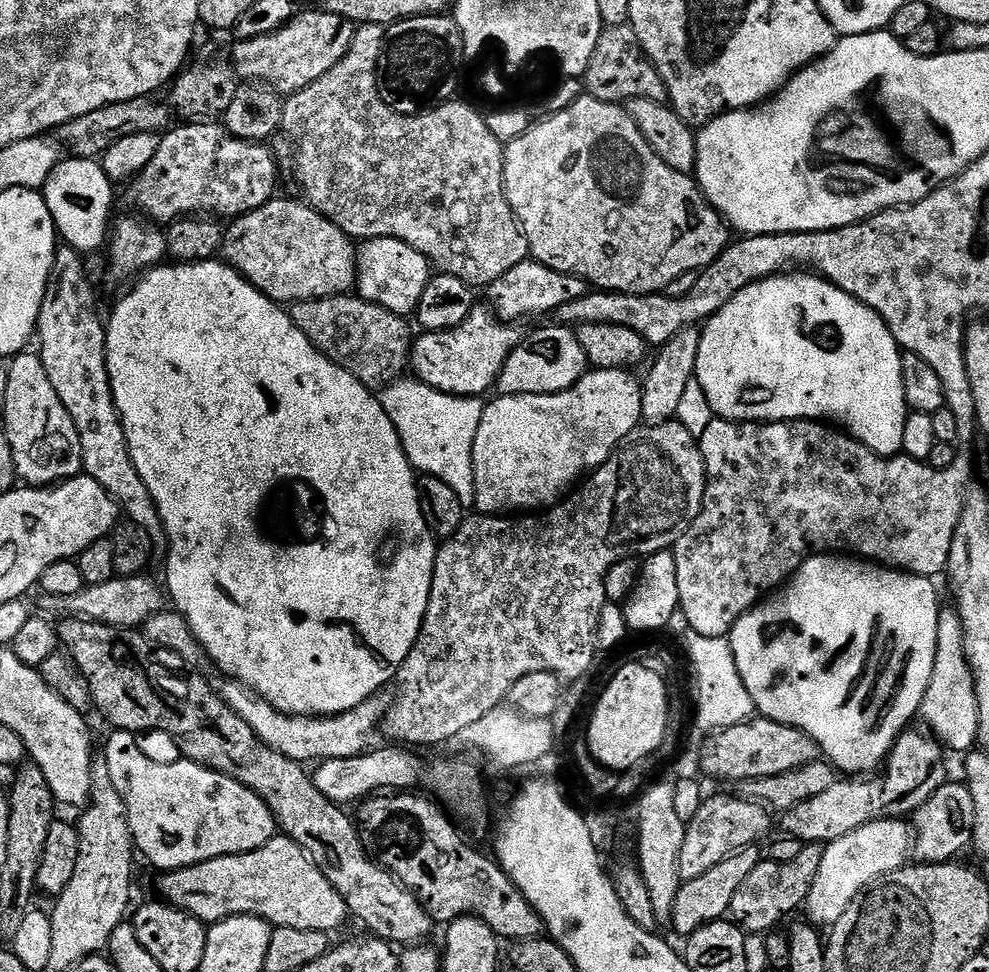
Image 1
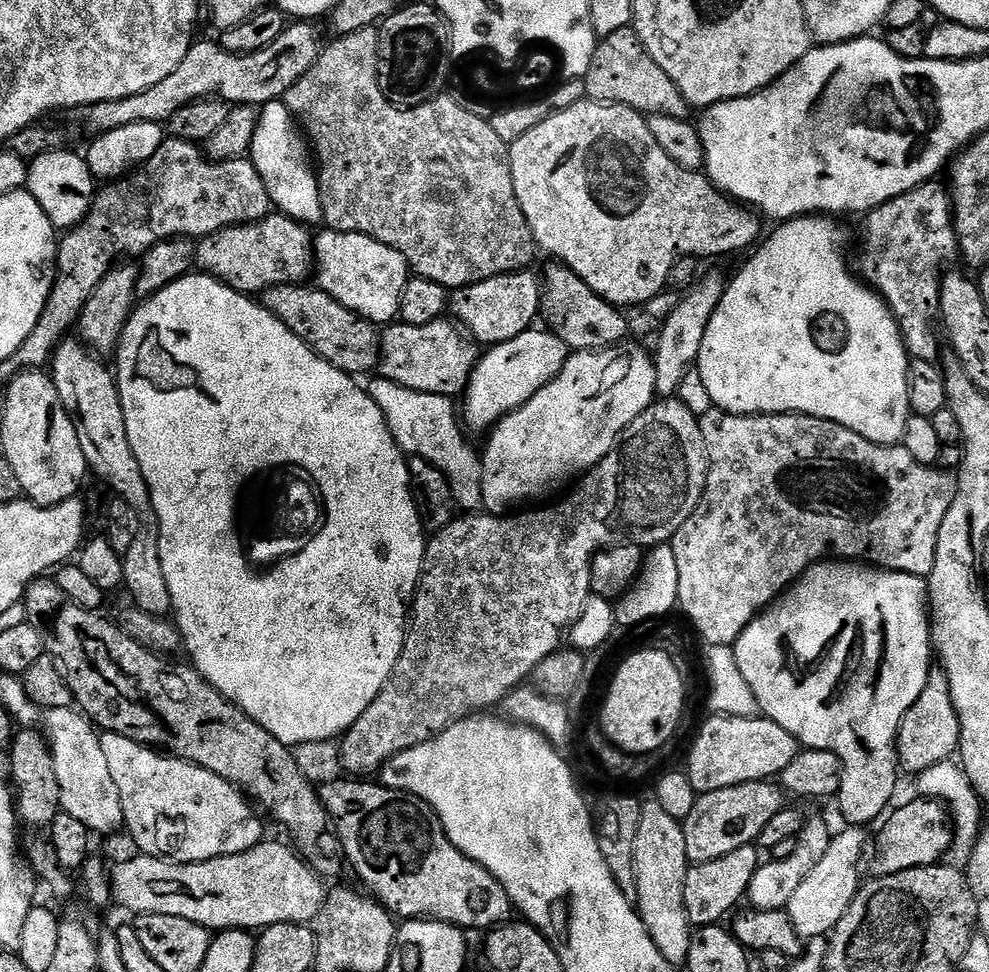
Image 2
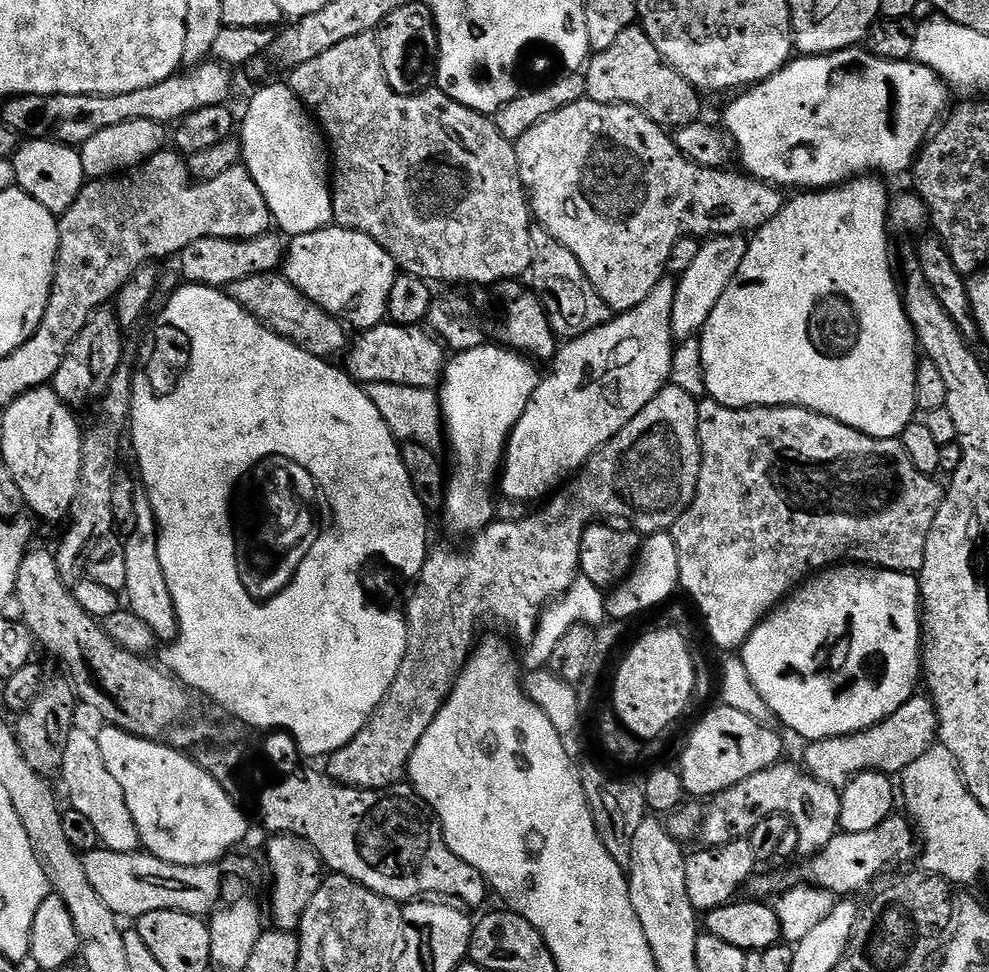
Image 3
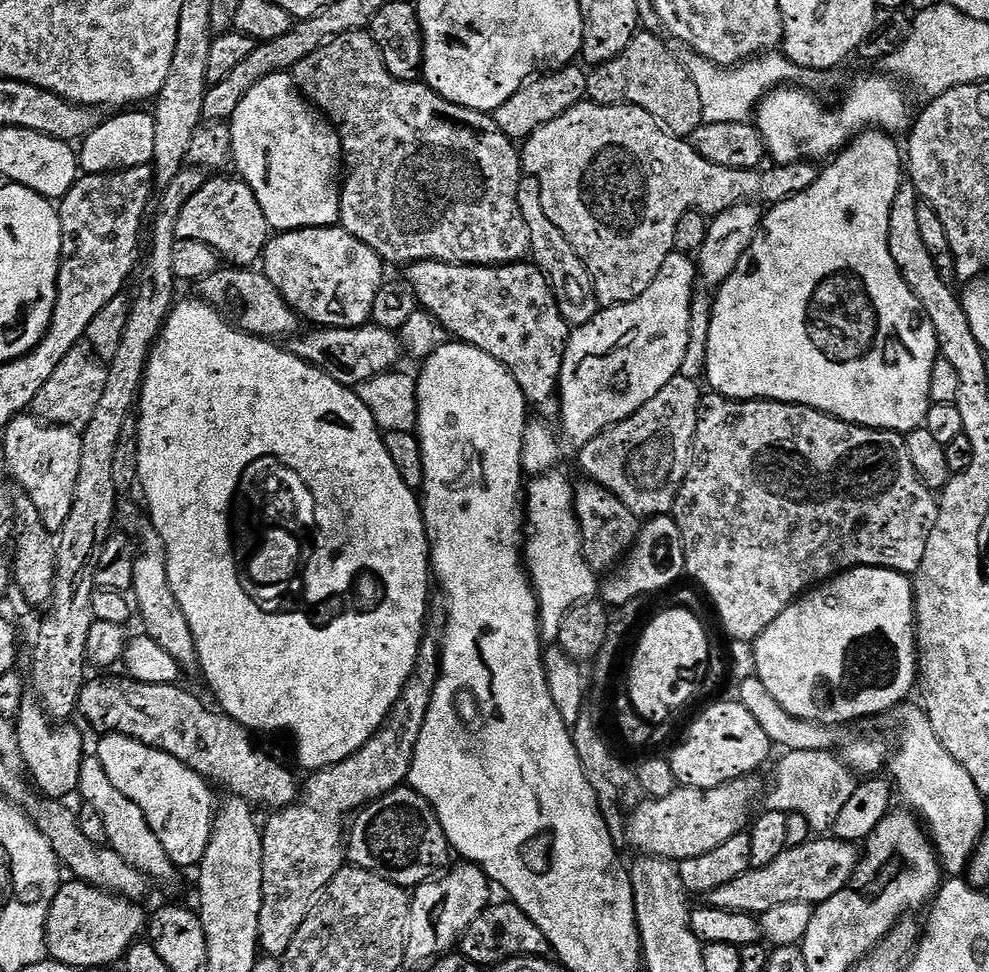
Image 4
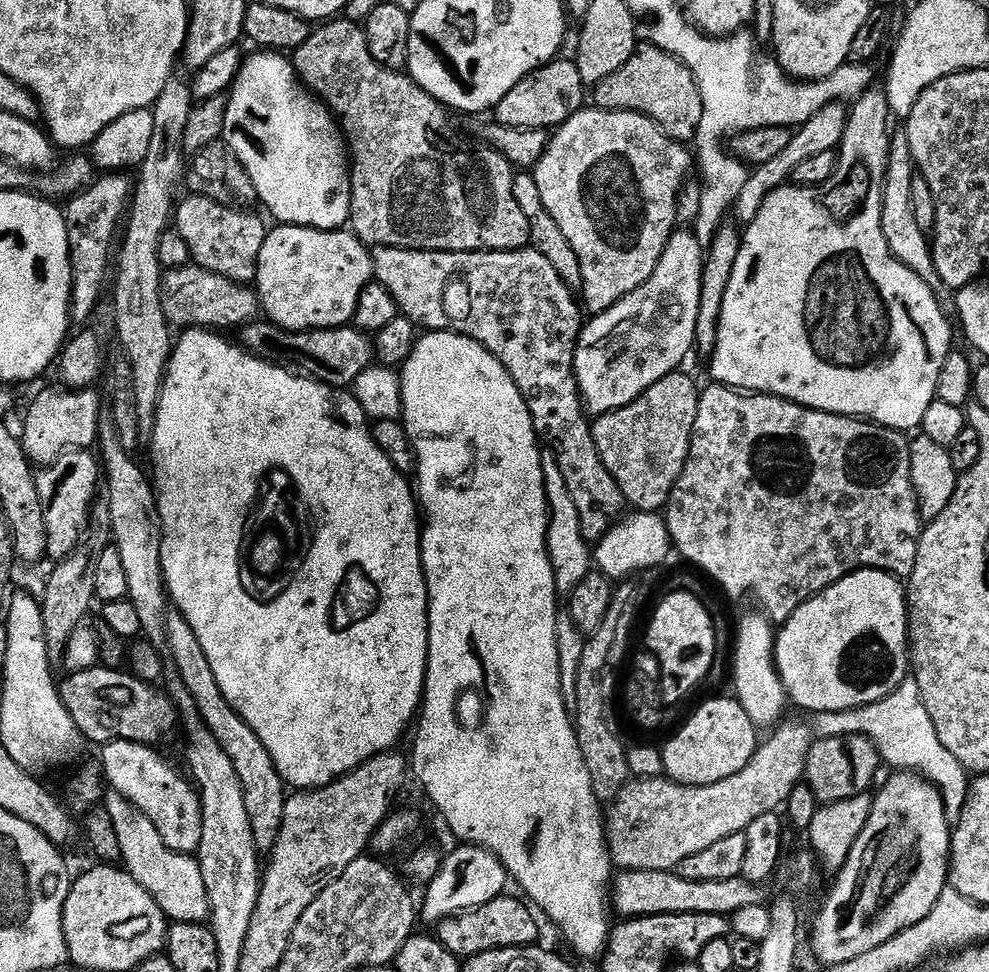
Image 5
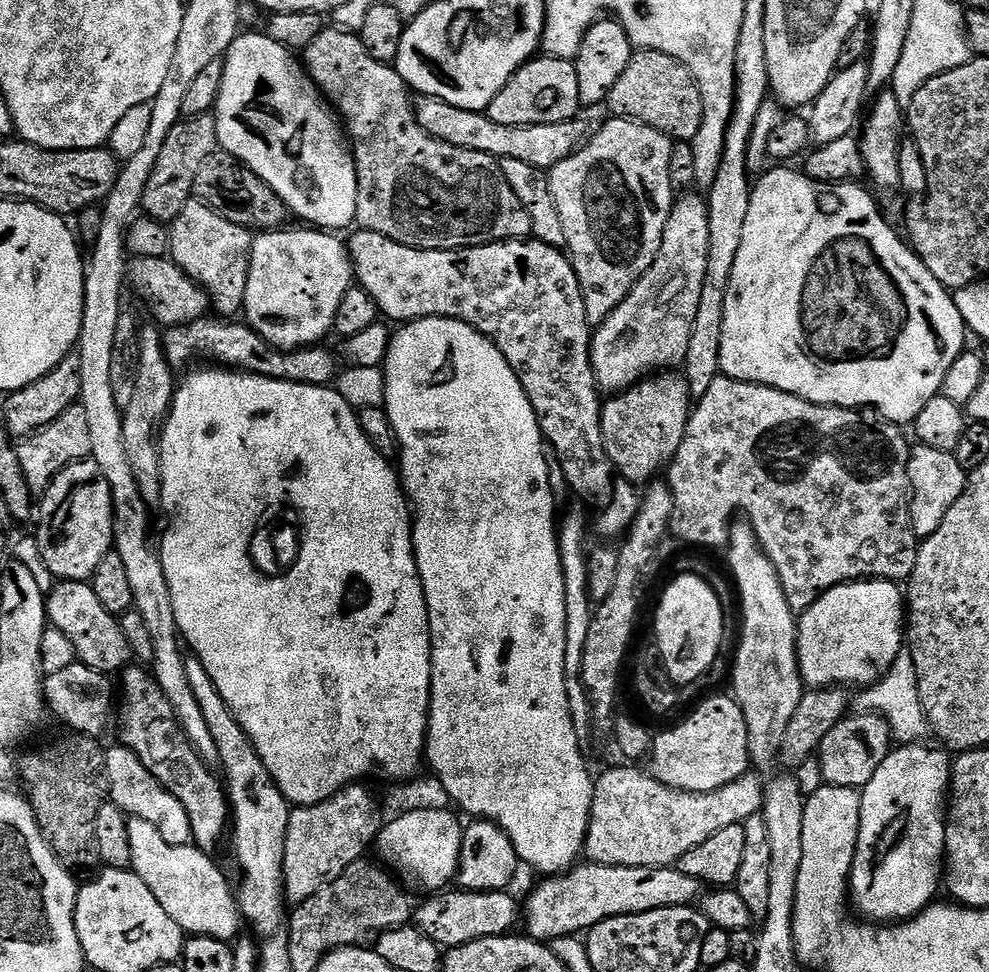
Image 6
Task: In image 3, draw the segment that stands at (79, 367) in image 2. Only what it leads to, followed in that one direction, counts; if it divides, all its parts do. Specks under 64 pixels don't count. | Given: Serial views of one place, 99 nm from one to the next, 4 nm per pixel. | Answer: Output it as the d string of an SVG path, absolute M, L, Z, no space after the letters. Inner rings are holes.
M137 490L134 494L134 514L137 522L131 525L129 536L124 540L126 550L126 586L123 595L126 597L127 611L138 614L146 626L155 634L157 641L172 642L180 634L180 623L174 606L174 598L170 594L170 586L166 586L166 574L162 574L162 562L158 562L158 529L156 515L148 501L148 494Z

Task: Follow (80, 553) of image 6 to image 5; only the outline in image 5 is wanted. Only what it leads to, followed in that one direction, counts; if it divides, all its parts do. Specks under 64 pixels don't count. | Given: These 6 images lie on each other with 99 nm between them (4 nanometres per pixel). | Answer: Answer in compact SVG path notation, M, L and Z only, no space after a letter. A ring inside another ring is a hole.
M88 450L69 452L54 465L55 471L64 472L64 477L57 482L56 493L44 509L44 547L47 555L53 556L53 561L64 560L81 547L80 535L88 520L88 507L96 500L96 487L102 484L101 463L92 454Z

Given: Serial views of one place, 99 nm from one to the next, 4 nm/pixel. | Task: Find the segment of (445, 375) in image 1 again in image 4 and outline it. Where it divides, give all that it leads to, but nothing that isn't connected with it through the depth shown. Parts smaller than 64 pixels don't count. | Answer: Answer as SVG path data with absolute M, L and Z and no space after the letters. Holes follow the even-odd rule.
M371 322L363 324L361 328L325 328L316 326L311 330L313 332L304 330L291 337L286 344L288 351L294 353L298 358L302 358L302 362L313 364L318 370L330 374L330 378L334 378L334 382L339 384L355 386L366 382L366 378L374 378L383 372L391 372L399 365L396 363L399 362L400 356L402 357L399 335L385 328L379 328L377 324Z

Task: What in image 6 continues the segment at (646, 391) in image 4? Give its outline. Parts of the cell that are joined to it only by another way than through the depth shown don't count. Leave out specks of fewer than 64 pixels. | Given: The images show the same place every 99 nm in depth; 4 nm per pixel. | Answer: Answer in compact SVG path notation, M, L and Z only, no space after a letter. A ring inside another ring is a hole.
M703 195L684 196L675 201L670 210L670 218L666 222L666 230L662 234L662 246L646 274L636 283L632 293L606 318L606 322L595 329L592 337L592 369L596 375L596 383L605 393L615 394L639 384L641 380L659 373L661 370L672 370L683 365L686 358L686 346L690 346L690 330L694 330L694 318L698 314L698 298L702 298L702 282L706 279L706 254L710 246L710 230L708 229L708 206Z

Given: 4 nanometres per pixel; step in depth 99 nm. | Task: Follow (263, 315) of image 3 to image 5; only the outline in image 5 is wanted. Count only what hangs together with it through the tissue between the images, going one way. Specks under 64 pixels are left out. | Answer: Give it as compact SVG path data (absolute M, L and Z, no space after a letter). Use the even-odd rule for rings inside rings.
M189 266L187 268L169 268L160 277L160 301L164 317L169 325L176 330L190 328L203 328L205 330L224 330L220 328L233 328L239 330L250 321L257 319L261 311L260 297L247 284L239 284L222 274L214 274L205 268Z

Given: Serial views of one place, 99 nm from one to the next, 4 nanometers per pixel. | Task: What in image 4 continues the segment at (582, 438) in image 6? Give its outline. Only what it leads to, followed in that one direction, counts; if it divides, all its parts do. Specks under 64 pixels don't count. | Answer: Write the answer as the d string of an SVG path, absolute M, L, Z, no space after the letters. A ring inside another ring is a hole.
M419 260L417 264L407 265L406 272L408 272L406 282L414 290L417 305L423 311L430 313L447 330L449 337L455 338L459 343L474 346L478 350L490 354L490 358L502 362L502 366L506 366L510 370L510 374L514 374L518 386L522 390L522 394L535 411L537 408L542 415L552 417L555 417L559 413L560 401L558 393L560 391L560 375L562 374L564 351L568 345L570 325L562 318L562 314L558 310L558 302L546 282L546 278L540 273L540 269L535 264L531 262L521 262L519 264L447 264L446 262L438 262L437 260ZM587 478L575 485L575 511L580 523L582 554L597 574L607 574L627 556L638 538L641 521L633 514L626 502L614 498L610 490Z

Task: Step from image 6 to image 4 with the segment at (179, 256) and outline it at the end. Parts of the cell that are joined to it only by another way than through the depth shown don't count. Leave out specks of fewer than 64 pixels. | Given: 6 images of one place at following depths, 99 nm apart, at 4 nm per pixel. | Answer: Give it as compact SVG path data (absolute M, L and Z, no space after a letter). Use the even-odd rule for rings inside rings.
M210 178L202 190L198 190L198 194L194 194L194 198L182 206L176 235L181 240L206 242L206 246L213 248L225 265L250 268L263 257L264 247L270 239L270 229L266 214L262 214L262 206L258 206L254 190L250 190L245 180Z

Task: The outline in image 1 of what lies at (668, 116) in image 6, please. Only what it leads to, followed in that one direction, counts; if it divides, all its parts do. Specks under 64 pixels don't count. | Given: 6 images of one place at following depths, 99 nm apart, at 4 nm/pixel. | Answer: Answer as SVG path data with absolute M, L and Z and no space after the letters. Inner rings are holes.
M629 23L605 27L598 46L594 46L594 54L590 54L590 66L586 66L582 79L585 93L607 104L623 105L634 98L650 98L650 102L663 104L668 99L668 87L652 65L652 59L642 50L638 34L634 34Z

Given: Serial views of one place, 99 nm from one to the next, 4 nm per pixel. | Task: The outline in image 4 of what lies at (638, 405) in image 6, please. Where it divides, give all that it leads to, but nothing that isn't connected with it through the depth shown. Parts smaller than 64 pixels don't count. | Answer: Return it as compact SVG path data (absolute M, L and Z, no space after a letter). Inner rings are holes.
M678 375L642 410L595 436L579 449L580 468L587 479L601 484L614 498L626 502L637 518L667 516L675 509L682 482L692 462L702 389L696 380Z

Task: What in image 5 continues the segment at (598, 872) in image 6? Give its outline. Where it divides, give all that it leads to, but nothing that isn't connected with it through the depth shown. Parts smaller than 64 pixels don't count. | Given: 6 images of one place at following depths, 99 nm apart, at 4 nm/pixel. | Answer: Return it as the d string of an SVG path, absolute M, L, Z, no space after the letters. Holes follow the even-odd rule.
M675 870L621 871L610 888L610 904L624 918L637 916L661 916L662 914L718 914L731 917L745 906L765 903L765 889L759 884L746 882L743 876L725 878L722 882L690 882L678 878Z

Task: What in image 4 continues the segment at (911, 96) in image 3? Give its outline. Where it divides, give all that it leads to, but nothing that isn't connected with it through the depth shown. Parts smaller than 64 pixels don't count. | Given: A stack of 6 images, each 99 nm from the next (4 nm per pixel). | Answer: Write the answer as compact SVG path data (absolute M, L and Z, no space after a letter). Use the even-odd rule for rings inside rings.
M883 75L858 77L837 108L824 109L813 93L795 86L781 86L775 92L769 92L754 113L754 123L762 134L767 155L771 159L773 156L776 164L799 160L821 162L835 157L841 148L848 147L850 141L865 130L907 133L910 115L905 89L891 75Z

